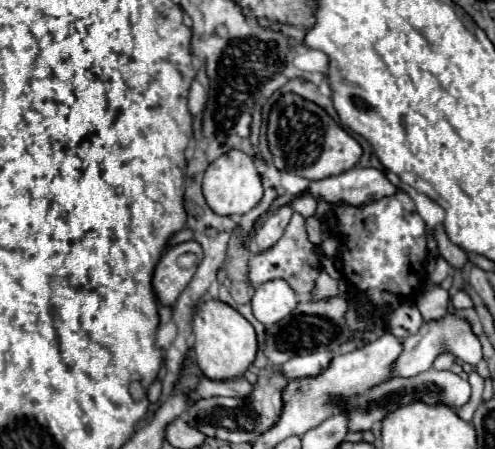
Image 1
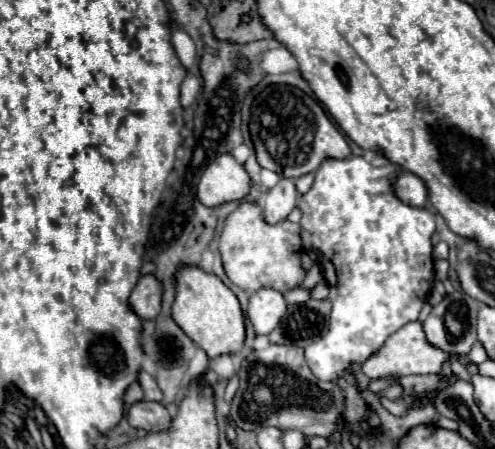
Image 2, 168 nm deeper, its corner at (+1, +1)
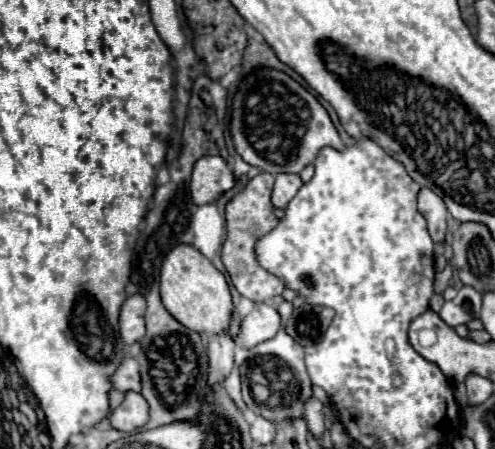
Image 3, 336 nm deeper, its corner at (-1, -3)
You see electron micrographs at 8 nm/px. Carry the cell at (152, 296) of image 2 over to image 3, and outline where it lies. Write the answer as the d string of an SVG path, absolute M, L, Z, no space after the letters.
M134 294L124 302L120 312L120 334L126 344L140 342L142 336L146 334L144 310L146 310L146 298L142 294Z

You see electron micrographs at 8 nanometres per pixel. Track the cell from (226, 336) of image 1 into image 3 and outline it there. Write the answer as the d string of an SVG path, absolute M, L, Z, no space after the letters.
M180 244L170 250L160 270L160 294L166 310L186 328L208 338L218 336L218 332L228 332L234 310L228 282L194 246Z

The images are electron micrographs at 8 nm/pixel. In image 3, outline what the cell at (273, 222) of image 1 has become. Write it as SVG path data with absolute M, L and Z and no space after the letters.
M278 174L272 190L272 206L284 210L300 188L302 188L302 180L298 174Z

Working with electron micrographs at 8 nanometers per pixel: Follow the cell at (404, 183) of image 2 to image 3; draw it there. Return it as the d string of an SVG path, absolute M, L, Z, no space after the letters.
M420 188L418 212L426 218L432 240L440 244L446 236L446 220L448 220L448 210L446 210L444 200L438 194L434 194L430 188Z

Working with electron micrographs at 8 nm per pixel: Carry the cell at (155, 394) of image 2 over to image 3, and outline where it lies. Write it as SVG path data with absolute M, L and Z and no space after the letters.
M126 358L122 362L122 366L116 370L116 374L112 376L112 384L114 388L122 390L122 392L140 392L142 390L142 378L140 378L140 364L134 358Z

